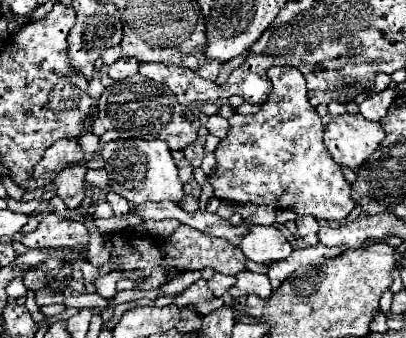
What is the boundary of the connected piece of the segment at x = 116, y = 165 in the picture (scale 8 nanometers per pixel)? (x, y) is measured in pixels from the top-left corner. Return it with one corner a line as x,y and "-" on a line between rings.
116,139
104,143
102,149
104,157
104,169
108,173
108,183
114,193
128,199
132,205
140,205
144,201
182,201
184,191
182,183
178,179
178,169
174,165
172,153
166,145
166,141
154,139

